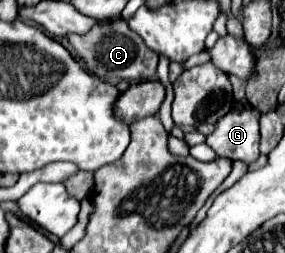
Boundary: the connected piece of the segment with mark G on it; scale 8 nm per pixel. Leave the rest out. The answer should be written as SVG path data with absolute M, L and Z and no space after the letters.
M252 108L228 112L216 124L216 130L206 138L208 146L212 146L218 156L230 158L232 162L240 160L252 164L260 156L258 118L260 112Z

